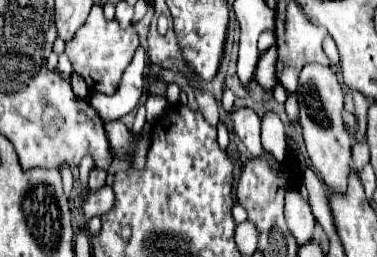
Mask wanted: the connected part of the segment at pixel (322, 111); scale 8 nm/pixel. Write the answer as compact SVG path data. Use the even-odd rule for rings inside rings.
M320 63L304 65L304 69L300 71L298 99L300 99L300 125L304 131L304 143L310 163L328 191L344 193L348 185L348 175L350 171L354 171L354 163L350 157L352 137L348 135L348 129L342 121L344 93L330 67Z

